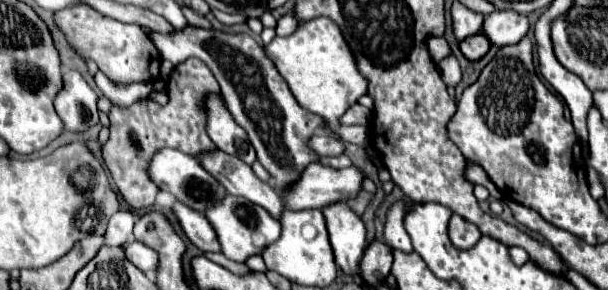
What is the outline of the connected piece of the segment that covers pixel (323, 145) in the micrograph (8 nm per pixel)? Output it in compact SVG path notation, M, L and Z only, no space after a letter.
M326 135L326 137L312 137L308 141L310 149L318 155L318 157L332 157L332 155L340 155L344 153L344 143L334 137L334 135Z

